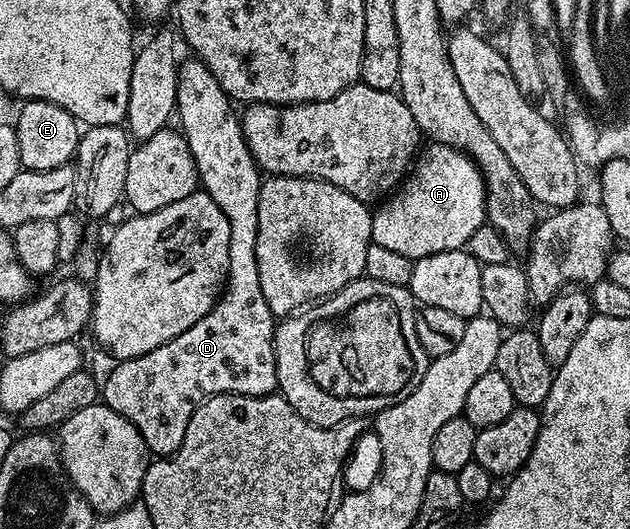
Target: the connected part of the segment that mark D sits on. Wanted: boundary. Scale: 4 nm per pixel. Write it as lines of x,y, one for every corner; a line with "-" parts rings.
195,56
189,58
187,63
184,61
178,67
179,83
176,86
175,109
181,133
187,139
195,161
202,193
208,194
213,204
217,204
217,208
225,212
225,220
229,220
227,280
214,308
204,318
197,320
193,328
161,344
161,348
153,348
153,352
116,361
115,367
108,372
107,379
104,377
101,382
102,401
109,408
113,408
113,412
121,412
121,416
125,416
125,420
129,420
129,424
133,424
133,428
141,432
148,451
155,456
170,456
179,451
181,440
185,440
185,428
189,428
193,412
206,398
211,398
214,394
273,394
279,384
275,363
277,318
271,313
269,304
265,304
265,292
261,292
261,276
257,272
257,204
261,171
249,152
247,141
243,139
240,115
231,111
232,99
227,97
221,84
217,84
217,76
209,72
204,62

